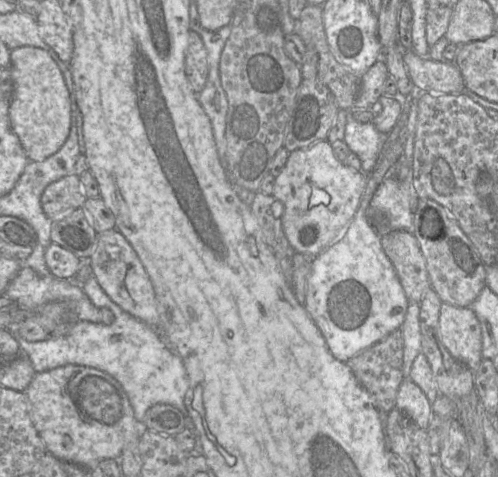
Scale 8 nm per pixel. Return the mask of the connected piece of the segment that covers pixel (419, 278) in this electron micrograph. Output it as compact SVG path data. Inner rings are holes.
M391 231L381 237L384 253L391 261L410 302L420 302L431 287L425 258L413 233Z

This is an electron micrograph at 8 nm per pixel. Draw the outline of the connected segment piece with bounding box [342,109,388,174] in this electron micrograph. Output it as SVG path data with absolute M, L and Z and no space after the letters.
M353 109L348 110L344 141L350 151L360 159L362 170L370 174L378 160L388 134L376 129L372 123L360 123L352 116Z

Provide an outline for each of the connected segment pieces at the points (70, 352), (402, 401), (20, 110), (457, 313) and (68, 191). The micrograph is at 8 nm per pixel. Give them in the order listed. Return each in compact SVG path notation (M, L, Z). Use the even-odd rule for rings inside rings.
M94 276L90 277L83 285L83 291L97 308L108 308L114 315L110 325L78 321L65 335L48 337L42 341L29 342L17 333L17 322L11 322L8 331L19 343L21 353L28 357L35 372L49 371L67 364L81 365L102 370L115 378L123 387L132 406L134 416L139 423L143 423L147 410L156 404L168 404L178 409L185 420L185 427L193 433L197 429L185 406L184 398L189 388L189 381L184 363L172 346L165 344L159 337L157 330L146 323L133 317L117 304L115 304L103 291Z
M404 379L400 385L396 407L409 416L421 429L428 429L432 415L432 404L419 386L410 379Z
M33 46L10 51L12 99L11 128L30 161L43 161L56 153L67 140L71 126L71 102L61 70L50 54Z
M442 303L439 316L440 339L449 353L475 371L482 357L482 331L470 307Z
M71 174L45 188L41 196L41 206L46 216L57 219L77 208L83 208L85 200L79 176Z

